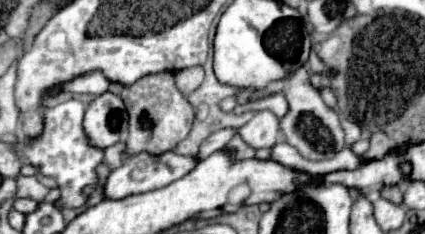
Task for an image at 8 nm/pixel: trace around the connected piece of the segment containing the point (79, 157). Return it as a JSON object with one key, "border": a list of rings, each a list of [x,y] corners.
{"border":[[[78,99],[60,103],[56,107],[50,107],[44,111],[44,133],[32,141],[26,143],[20,151],[22,155],[28,157],[28,161],[40,169],[42,175],[50,175],[58,181],[58,189],[62,193],[62,205],[64,207],[80,207],[86,197],[82,195],[82,189],[88,185],[96,183],[96,165],[102,161],[102,151],[90,147],[86,133],[82,129],[82,113],[84,113],[86,105]]]}

